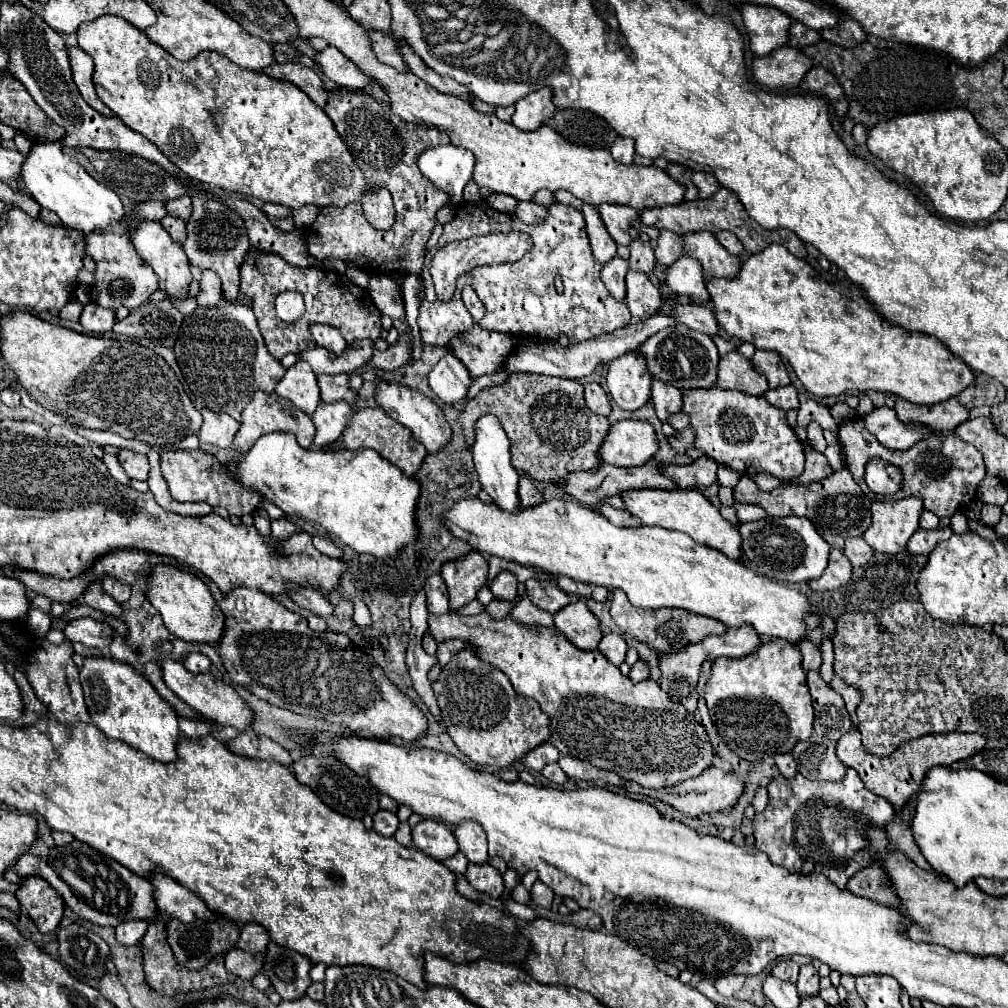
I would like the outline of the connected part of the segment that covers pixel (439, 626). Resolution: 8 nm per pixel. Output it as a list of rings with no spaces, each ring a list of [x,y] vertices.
[[[448,612],[442,616],[430,614],[428,632],[438,640],[462,638],[476,648],[476,656],[500,668],[512,682],[514,690],[522,696],[538,700],[540,708],[552,718],[552,738],[560,754],[576,756],[580,760],[592,762],[596,768],[620,772],[624,780],[634,780],[646,788],[664,788],[668,784],[682,782],[684,778],[700,776],[702,770],[712,766],[714,748],[706,734],[706,728],[700,726],[694,714],[686,712],[684,706],[672,706],[658,682],[644,680],[632,684],[616,666],[612,666],[598,650],[578,650],[554,628],[542,626],[524,626],[512,618],[492,620],[486,612],[476,616],[460,616]]]

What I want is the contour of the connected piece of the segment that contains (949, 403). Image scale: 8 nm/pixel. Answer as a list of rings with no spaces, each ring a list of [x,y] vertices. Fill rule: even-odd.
[[[898,398],[894,410],[900,422],[922,424],[934,432],[950,432],[960,426],[960,422],[968,420],[968,410],[958,402],[958,398],[948,398],[934,406],[918,406]]]

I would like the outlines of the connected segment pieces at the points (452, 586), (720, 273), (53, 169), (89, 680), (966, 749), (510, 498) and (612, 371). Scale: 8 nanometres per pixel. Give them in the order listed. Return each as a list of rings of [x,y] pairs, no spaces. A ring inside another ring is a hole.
[[[470,552],[456,562],[446,562],[440,576],[448,588],[450,610],[472,602],[478,590],[488,582],[488,560],[480,552]]]
[[[700,232],[684,236],[684,254],[702,262],[708,278],[736,278],[740,272],[740,256],[730,254],[714,234]]]
[[[60,142],[32,144],[20,168],[20,178],[42,208],[56,212],[64,226],[76,228],[84,234],[106,228],[108,224],[112,224],[112,220],[118,222],[124,216],[120,198],[110,188],[96,182],[74,158],[64,154]]]
[[[84,658],[80,682],[90,712],[90,722],[96,724],[112,740],[122,740],[132,748],[160,762],[176,758],[176,742],[180,738],[178,714],[154,690],[154,686],[134,666],[114,658]]]
[[[852,714],[852,728],[836,742],[836,752],[838,752],[838,758],[844,766],[848,768],[854,768],[858,772],[858,776],[862,778],[864,786],[868,790],[872,790],[874,794],[886,798],[888,802],[892,802],[894,806],[894,812],[896,812],[896,820],[892,820],[890,824],[886,824],[886,830],[892,832],[892,846],[900,846],[900,850],[904,850],[904,854],[908,854],[908,858],[912,858],[920,868],[928,868],[930,866],[926,864],[926,858],[920,854],[908,826],[900,826],[900,810],[908,804],[908,800],[916,794],[916,790],[920,788],[920,782],[926,774],[926,770],[930,766],[950,766],[952,762],[958,762],[958,760],[964,760],[964,758],[970,758],[974,754],[980,752],[980,748],[984,748],[986,744],[986,738],[980,736],[980,734],[968,734],[968,732],[948,732],[948,734],[926,734],[926,736],[920,736],[916,740],[910,740],[910,742],[902,742],[894,754],[886,756],[886,758],[880,758],[880,756],[874,756],[874,754],[868,754],[860,742],[860,732],[858,732],[858,726],[856,726],[856,716]]]
[[[486,414],[484,418],[480,418],[480,422],[476,422],[476,442],[472,446],[472,454],[474,454],[474,466],[482,484],[482,490],[490,494],[490,498],[494,500],[496,506],[500,506],[506,512],[518,512],[522,508],[520,498],[518,498],[518,472],[516,468],[510,464],[510,442],[500,426],[500,422],[496,422],[496,418],[492,418],[490,414]]]
[[[630,350],[608,364],[608,392],[624,410],[638,410],[650,400],[648,364],[640,350]]]

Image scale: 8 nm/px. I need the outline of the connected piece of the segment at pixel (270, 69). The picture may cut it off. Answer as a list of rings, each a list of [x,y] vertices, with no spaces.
[[[286,62],[286,64],[272,64],[272,66],[266,66],[264,74],[272,76],[272,78],[278,78],[278,80],[286,80],[286,82],[292,82],[294,86],[298,86],[304,94],[308,94],[308,98],[318,104],[320,108],[324,108],[324,102],[326,102],[326,88],[320,80],[320,76],[316,74],[316,70],[312,68],[306,68],[302,64],[294,64],[294,62]]]

